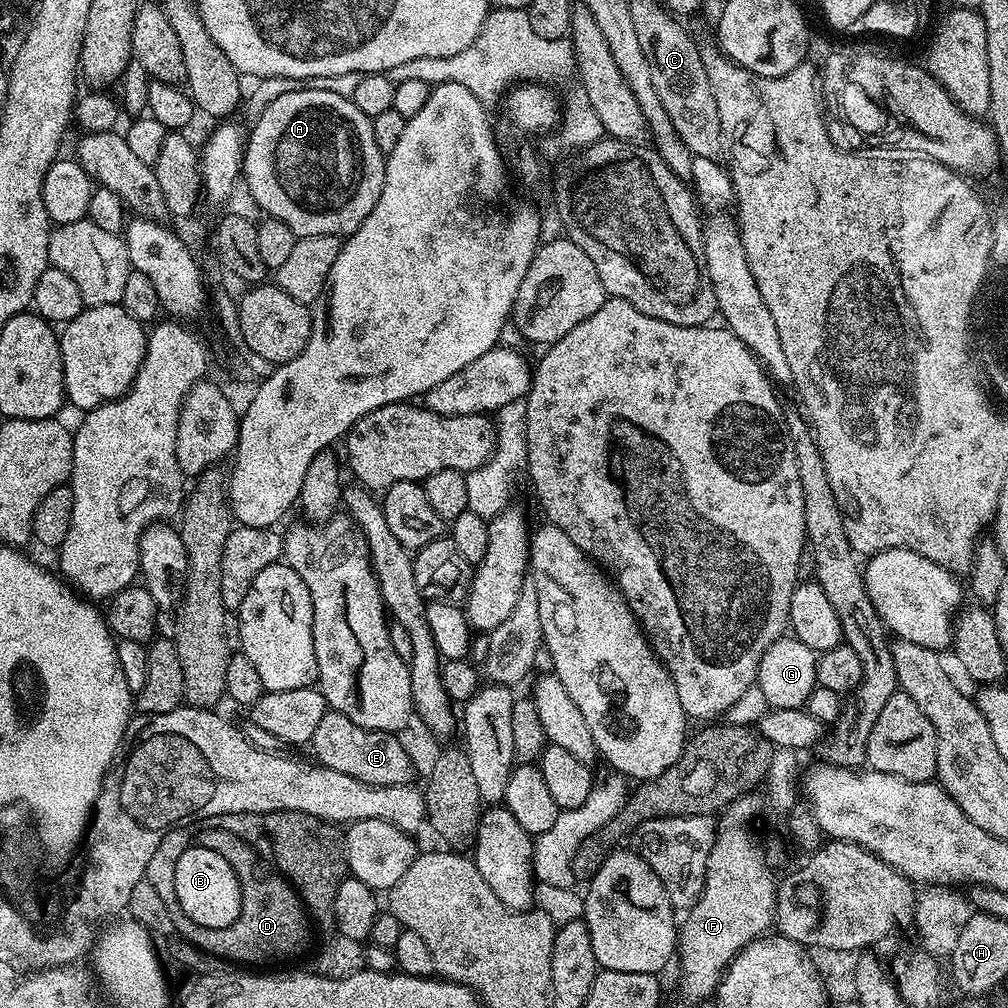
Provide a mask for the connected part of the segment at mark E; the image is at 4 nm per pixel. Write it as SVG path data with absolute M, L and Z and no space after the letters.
M325 711L322 722L314 730L314 738L310 741L310 749L315 763L321 768L338 770L338 774L350 774L350 778L358 778L358 782L378 786L394 786L406 784L413 779L414 771L410 758L402 748L399 735L391 732L375 732L358 726L358 722L350 722L346 714Z

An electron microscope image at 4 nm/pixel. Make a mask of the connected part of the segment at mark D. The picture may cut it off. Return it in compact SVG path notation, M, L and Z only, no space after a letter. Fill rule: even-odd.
M263 855L259 858L252 856L252 866L250 872L244 872L242 876L236 876L240 883L240 913L234 922L230 922L230 932L220 934L220 928L207 928L198 926L206 934L206 944L200 947L199 951L204 956L217 956L220 960L233 960L236 966L260 966L256 964L269 964L276 962L276 954L284 950L292 950L300 938L310 938L310 917L304 910L304 903L300 901L300 896L293 890L291 884L285 876L281 876L279 871Z

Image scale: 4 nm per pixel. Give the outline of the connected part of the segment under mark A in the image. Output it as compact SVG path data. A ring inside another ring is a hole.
M302 86L290 94L282 94L282 98L274 98L274 102L270 102L270 106L266 106L266 110L262 110L262 114L255 117L253 124L256 125L253 126L252 132L250 128L247 133L244 146L242 180L250 190L250 194L258 202L260 211L265 217L273 216L282 222L286 222L286 226L290 226L290 230L294 230L297 238L302 236L338 236L347 238L351 236L354 230L358 230L358 226L362 226L362 222L368 217L370 210L374 210L374 206L378 202L378 194L382 194L386 156L385 153L380 151L378 142L374 142L371 119L366 114L362 114L362 110L358 110L358 106L354 106L351 98L339 96L330 90L314 90L313 88Z

